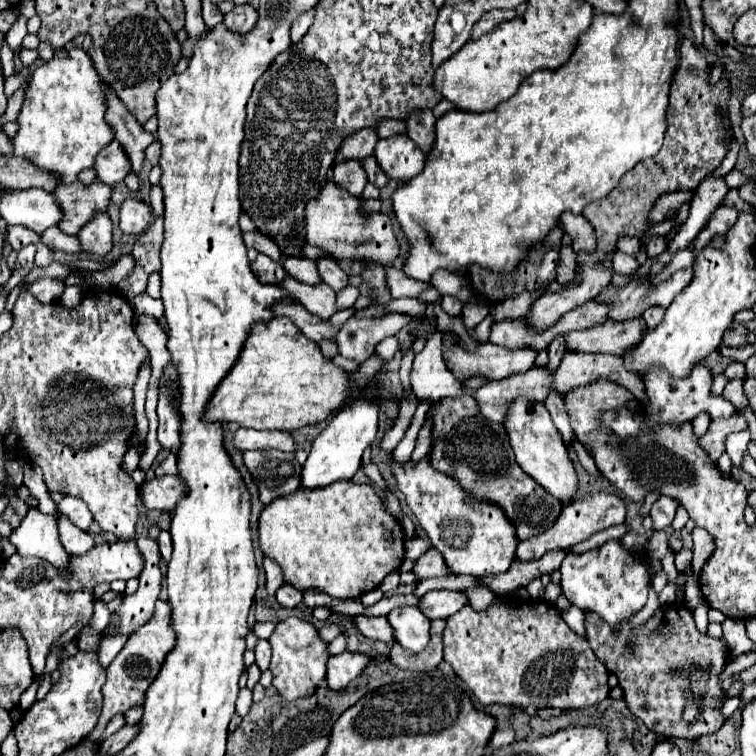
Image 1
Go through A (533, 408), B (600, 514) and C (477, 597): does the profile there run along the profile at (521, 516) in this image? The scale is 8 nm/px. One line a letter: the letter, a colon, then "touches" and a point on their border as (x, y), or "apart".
A: touches (524, 470)
B: touches (547, 529)
C: apart

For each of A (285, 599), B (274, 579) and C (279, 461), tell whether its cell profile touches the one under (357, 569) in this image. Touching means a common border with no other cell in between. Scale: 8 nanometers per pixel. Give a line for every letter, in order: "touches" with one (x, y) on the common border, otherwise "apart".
A: touches (293, 586)
B: touches (277, 564)
C: touches (282, 496)

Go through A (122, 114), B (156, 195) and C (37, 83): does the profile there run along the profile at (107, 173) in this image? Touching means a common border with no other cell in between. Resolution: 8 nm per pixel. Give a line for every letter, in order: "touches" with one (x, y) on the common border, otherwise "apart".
A: touches (125, 152)
B: apart
C: touches (101, 150)

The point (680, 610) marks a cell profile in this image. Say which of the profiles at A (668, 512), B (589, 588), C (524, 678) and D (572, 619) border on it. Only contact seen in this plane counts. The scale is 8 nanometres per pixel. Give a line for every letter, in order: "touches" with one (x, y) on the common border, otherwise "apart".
A: apart
B: touches (605, 619)
C: touches (597, 656)
D: touches (583, 624)

